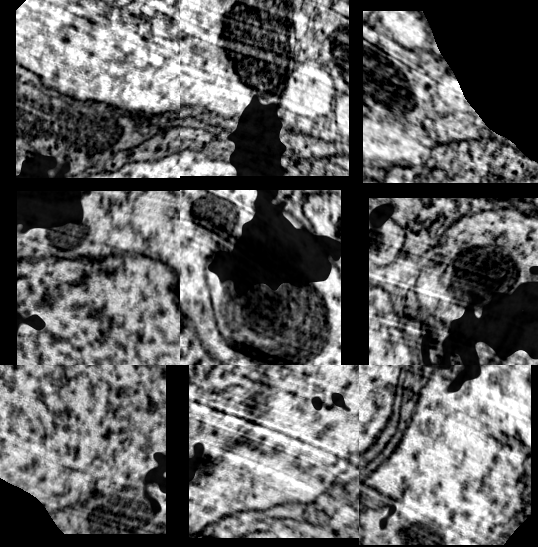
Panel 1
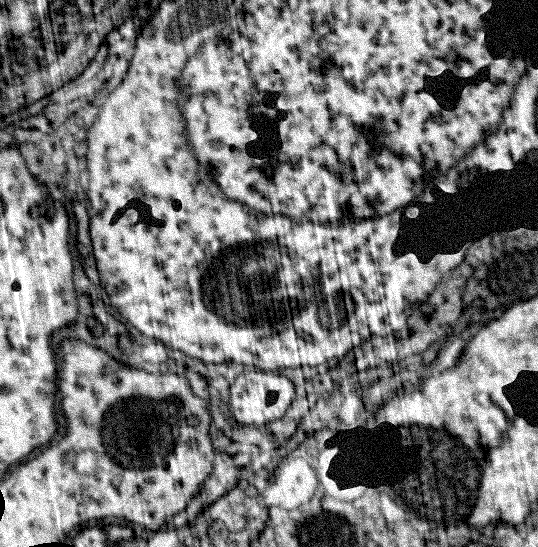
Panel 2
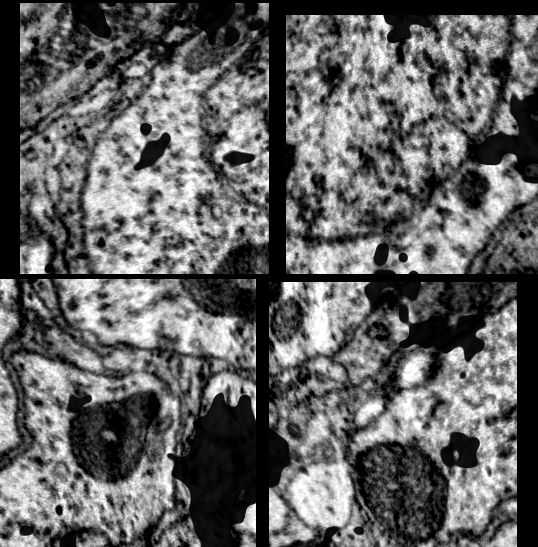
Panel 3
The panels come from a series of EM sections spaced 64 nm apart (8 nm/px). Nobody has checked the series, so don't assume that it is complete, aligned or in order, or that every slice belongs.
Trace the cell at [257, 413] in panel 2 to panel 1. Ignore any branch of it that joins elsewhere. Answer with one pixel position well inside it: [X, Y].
[377, 238]

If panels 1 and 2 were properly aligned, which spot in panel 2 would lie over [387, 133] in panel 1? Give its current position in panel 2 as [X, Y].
[292, 492]

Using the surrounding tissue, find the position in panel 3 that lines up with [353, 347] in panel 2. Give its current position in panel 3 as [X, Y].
[305, 360]

